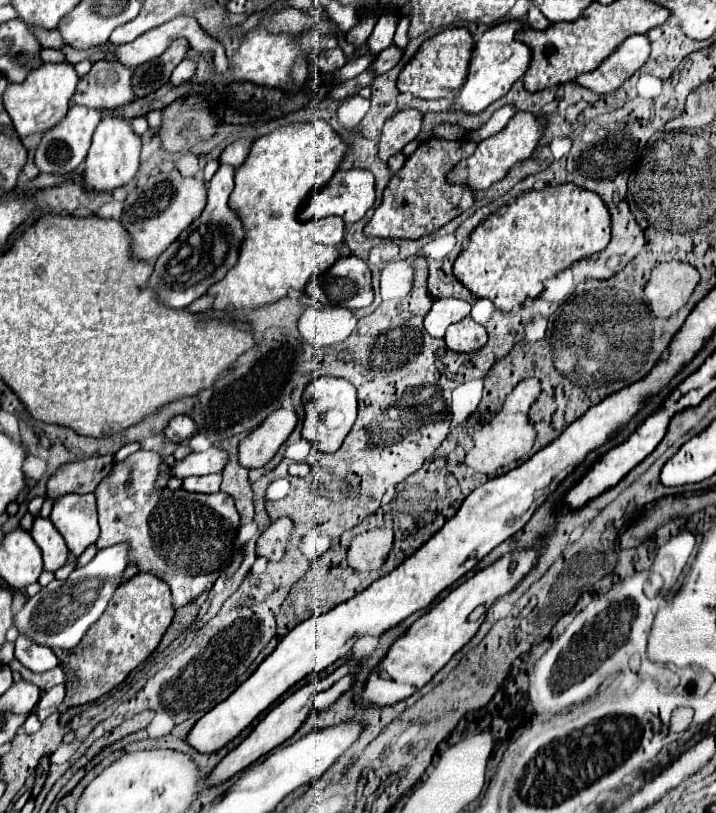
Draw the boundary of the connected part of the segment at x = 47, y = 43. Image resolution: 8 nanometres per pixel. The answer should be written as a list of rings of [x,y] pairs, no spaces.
[[[30,27],[32,33],[36,35],[36,39],[40,41],[42,47],[50,47],[50,49],[58,49],[64,45],[62,37],[58,31],[44,31],[44,27]]]

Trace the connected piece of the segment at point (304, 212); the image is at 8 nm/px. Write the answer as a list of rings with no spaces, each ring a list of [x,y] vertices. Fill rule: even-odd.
[[[338,169],[324,187],[316,189],[310,195],[310,199],[302,205],[298,219],[318,219],[318,217],[336,215],[346,225],[350,225],[360,221],[372,205],[374,205],[374,175],[366,169],[350,169],[350,171]]]

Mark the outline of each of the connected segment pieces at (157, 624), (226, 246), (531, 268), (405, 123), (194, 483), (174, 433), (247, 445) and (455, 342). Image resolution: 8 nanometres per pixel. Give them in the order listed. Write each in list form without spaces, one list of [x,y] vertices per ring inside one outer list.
[[[138,573],[116,589],[102,617],[88,629],[88,635],[84,635],[76,649],[54,651],[60,667],[74,673],[72,681],[68,677],[64,679],[66,707],[84,705],[106,695],[116,685],[120,685],[128,677],[128,673],[136,669],[158,647],[174,615],[170,595],[170,587],[162,579],[156,579],[156,575]]]
[[[222,165],[212,181],[208,183],[206,207],[202,215],[180,233],[180,237],[158,257],[154,273],[148,279],[148,287],[154,291],[156,299],[172,309],[184,309],[194,299],[202,297],[210,285],[218,283],[228,269],[238,261],[240,243],[244,239],[244,227],[240,217],[228,207],[228,197],[234,189],[234,169]]]
[[[572,183],[554,187],[546,185],[540,191],[532,189],[528,193],[522,193],[514,203],[504,205],[496,213],[486,217],[472,231],[468,247],[458,255],[452,273],[476,297],[490,299],[500,311],[510,311],[516,305],[524,305],[526,299],[536,299],[542,293],[546,279],[568,269],[580,257],[588,257],[592,253],[602,251],[608,243],[610,243],[610,213],[596,193],[580,189]]]
[[[396,111],[384,125],[380,143],[378,143],[378,157],[388,161],[392,155],[400,153],[406,143],[410,143],[422,125],[422,113],[418,111]]]
[[[220,473],[214,475],[204,475],[204,477],[186,477],[182,481],[182,489],[192,491],[192,493],[216,493],[220,491]]]
[[[176,415],[170,419],[168,427],[164,429],[164,435],[174,441],[174,443],[182,443],[184,439],[192,437],[196,433],[196,425],[188,415]]]
[[[278,409],[260,427],[248,433],[238,445],[238,463],[246,469],[264,467],[288,439],[296,425],[296,413],[292,409]]]
[[[468,315],[468,319],[462,319],[460,323],[454,323],[452,327],[448,327],[448,331],[444,335],[444,341],[452,351],[468,353],[468,351],[480,349],[488,341],[488,333],[482,325],[478,325]]]

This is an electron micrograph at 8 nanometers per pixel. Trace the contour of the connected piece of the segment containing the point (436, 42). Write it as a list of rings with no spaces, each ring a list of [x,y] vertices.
[[[466,27],[446,29],[430,39],[426,39],[414,57],[404,65],[398,75],[396,89],[400,93],[410,93],[418,99],[442,99],[452,97],[464,85],[464,75],[468,75],[468,61],[472,57],[474,39]]]

